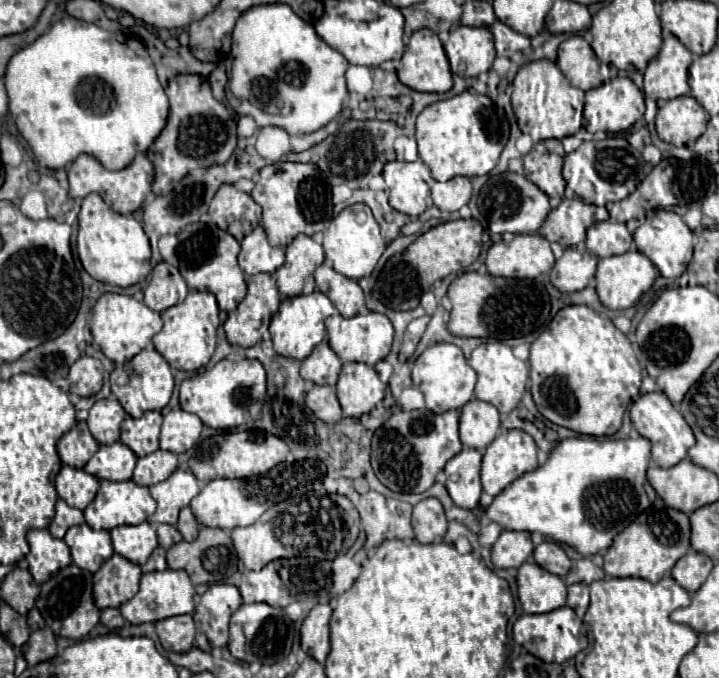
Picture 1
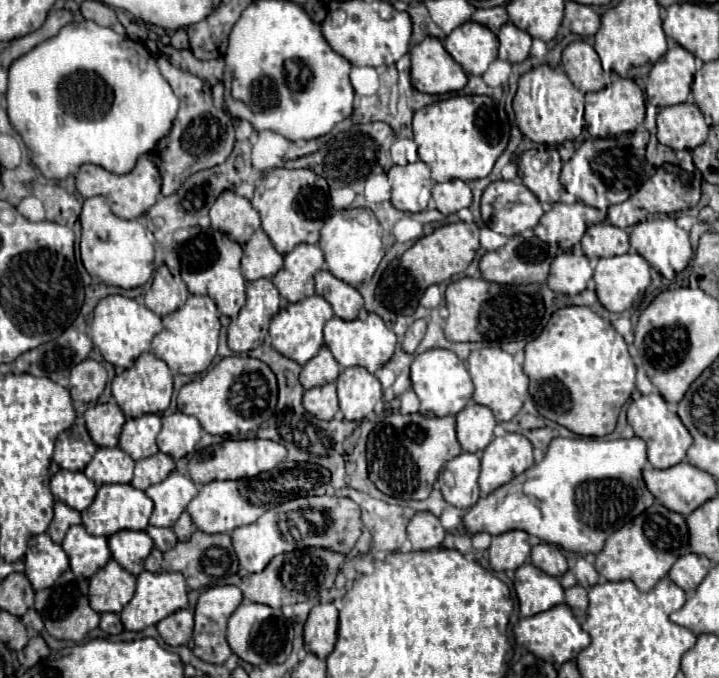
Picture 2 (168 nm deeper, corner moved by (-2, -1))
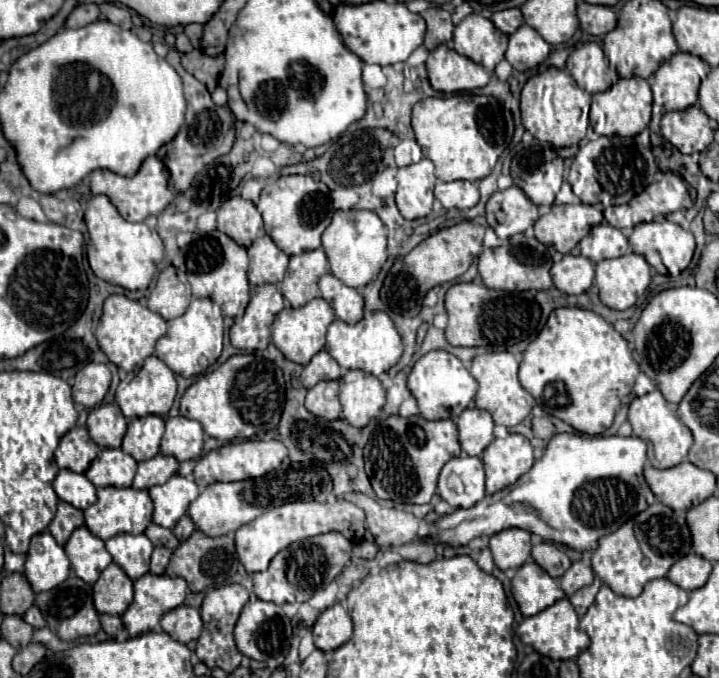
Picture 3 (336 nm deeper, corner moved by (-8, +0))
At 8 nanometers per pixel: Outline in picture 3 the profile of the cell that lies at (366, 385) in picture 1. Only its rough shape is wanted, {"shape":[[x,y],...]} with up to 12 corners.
{"shape":[[365,371],[339,379],[343,419],[365,427],[381,413],[385,389]]}

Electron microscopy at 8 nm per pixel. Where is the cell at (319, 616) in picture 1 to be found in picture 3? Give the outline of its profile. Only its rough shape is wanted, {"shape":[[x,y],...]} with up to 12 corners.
{"shape":[[335,603],[313,627],[315,647],[335,651],[351,637],[347,609]]}

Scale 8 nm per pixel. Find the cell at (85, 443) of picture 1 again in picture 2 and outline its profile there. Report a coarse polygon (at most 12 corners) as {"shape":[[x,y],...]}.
{"shape":[[75,424],[57,436],[53,460],[83,470],[95,452],[87,428]]}

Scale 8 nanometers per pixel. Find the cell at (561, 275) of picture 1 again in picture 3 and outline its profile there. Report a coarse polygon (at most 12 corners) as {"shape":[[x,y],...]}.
{"shape":[[565,255],[551,267],[553,285],[567,295],[585,293],[595,265]]}

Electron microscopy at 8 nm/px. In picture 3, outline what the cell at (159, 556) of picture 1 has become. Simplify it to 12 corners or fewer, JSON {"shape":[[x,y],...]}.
{"shape":[[155,547],[151,573],[163,575],[171,559],[171,549]]}

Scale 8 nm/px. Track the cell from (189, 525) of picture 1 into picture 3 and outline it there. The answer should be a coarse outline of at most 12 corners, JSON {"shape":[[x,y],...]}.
{"shape":[[189,515],[179,519],[173,533],[179,541],[189,539],[195,525]]}

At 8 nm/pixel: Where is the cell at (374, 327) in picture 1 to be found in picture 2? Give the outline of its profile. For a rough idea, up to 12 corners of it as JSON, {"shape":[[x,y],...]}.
{"shape":[[375,313],[331,318],[325,346],[343,366],[371,374],[393,356],[397,336]]}

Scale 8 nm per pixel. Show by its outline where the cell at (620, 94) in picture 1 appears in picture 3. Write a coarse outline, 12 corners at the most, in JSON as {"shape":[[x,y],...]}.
{"shape":[[619,79],[593,95],[599,135],[635,137],[651,121],[651,87]]}

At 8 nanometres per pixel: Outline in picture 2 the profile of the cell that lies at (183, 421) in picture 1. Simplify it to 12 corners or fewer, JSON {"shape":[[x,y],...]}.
{"shape":[[163,416],[161,452],[179,460],[195,450],[203,428],[195,416]]}

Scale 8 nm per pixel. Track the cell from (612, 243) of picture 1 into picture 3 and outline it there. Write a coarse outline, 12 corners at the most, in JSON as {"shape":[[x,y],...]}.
{"shape":[[609,223],[581,239],[583,257],[597,263],[625,255],[629,241]]}

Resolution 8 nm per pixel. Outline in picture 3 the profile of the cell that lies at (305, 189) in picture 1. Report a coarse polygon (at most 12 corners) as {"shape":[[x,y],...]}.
{"shape":[[311,175],[269,181],[265,233],[299,255],[321,247],[331,195]]}

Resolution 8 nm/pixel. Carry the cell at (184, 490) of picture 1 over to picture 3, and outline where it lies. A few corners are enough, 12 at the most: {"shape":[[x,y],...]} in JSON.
{"shape":[[173,475],[151,487],[153,521],[171,529],[199,495],[193,479]]}

